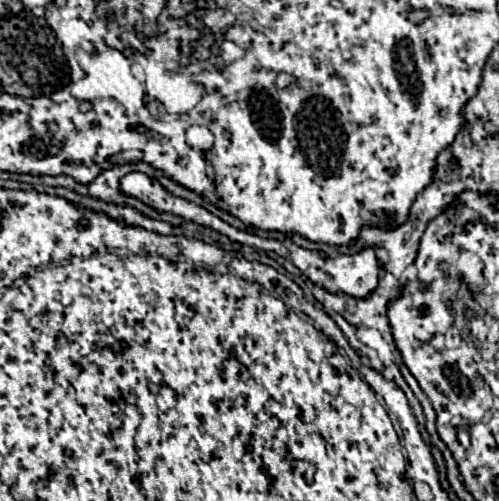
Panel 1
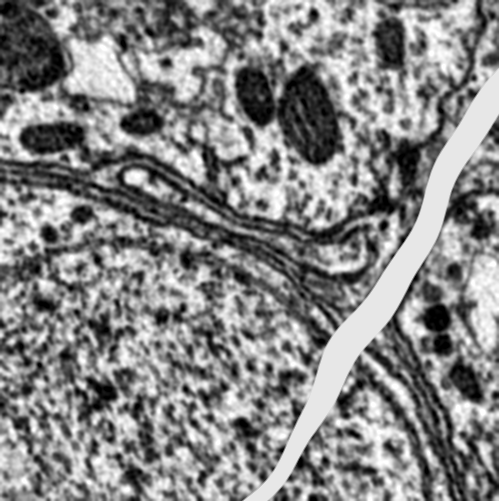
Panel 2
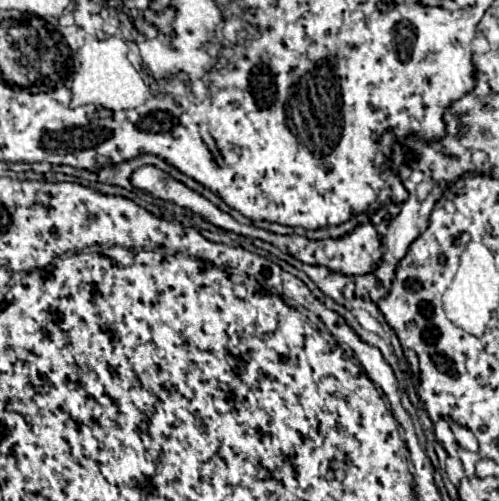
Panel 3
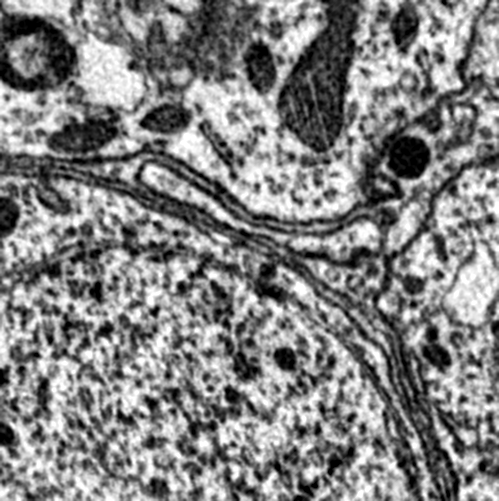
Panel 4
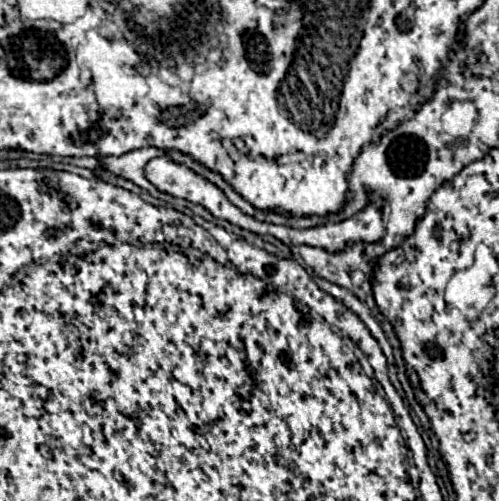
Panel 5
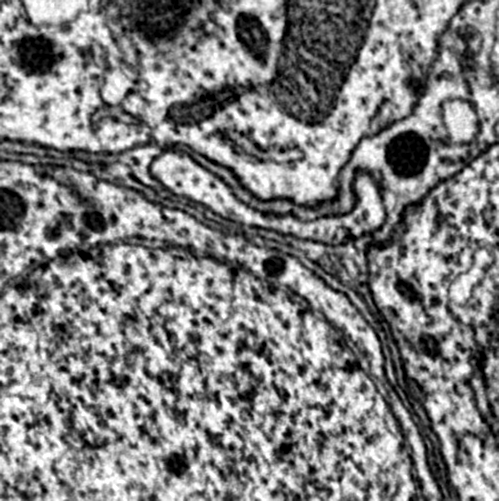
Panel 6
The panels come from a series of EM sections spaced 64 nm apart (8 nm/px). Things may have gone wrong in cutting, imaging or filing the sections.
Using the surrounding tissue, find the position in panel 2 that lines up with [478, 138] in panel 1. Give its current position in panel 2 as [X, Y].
[489, 145]

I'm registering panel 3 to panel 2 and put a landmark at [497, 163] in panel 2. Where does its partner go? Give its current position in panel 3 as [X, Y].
[486, 156]

